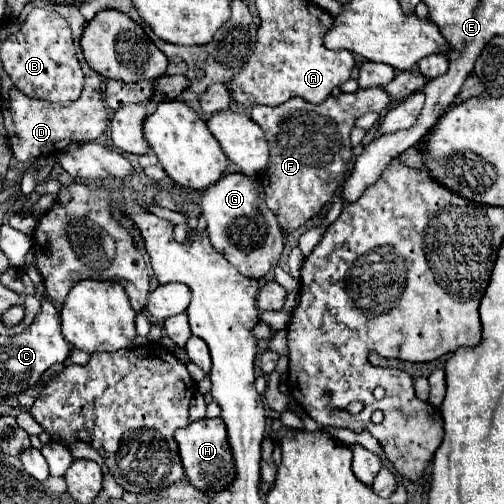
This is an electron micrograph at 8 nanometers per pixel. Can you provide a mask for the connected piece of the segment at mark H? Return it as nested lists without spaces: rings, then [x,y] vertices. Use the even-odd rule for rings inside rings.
[[[204,418],[198,422],[190,422],[186,428],[180,428],[174,434],[178,444],[182,468],[186,472],[186,480],[202,490],[202,492],[216,492],[224,490],[234,482],[234,456],[226,436],[226,424],[222,418]]]

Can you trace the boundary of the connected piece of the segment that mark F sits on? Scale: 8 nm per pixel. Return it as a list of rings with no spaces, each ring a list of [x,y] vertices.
[[[358,88],[338,98],[328,96],[322,104],[306,104],[302,98],[294,98],[278,108],[254,106],[250,110],[250,118],[264,130],[270,144],[270,164],[264,170],[264,180],[268,180],[268,184],[264,184],[266,206],[274,212],[284,232],[304,226],[332,202],[352,158],[350,130],[356,118],[366,112],[382,112],[390,108],[390,104],[392,98],[384,88]]]

